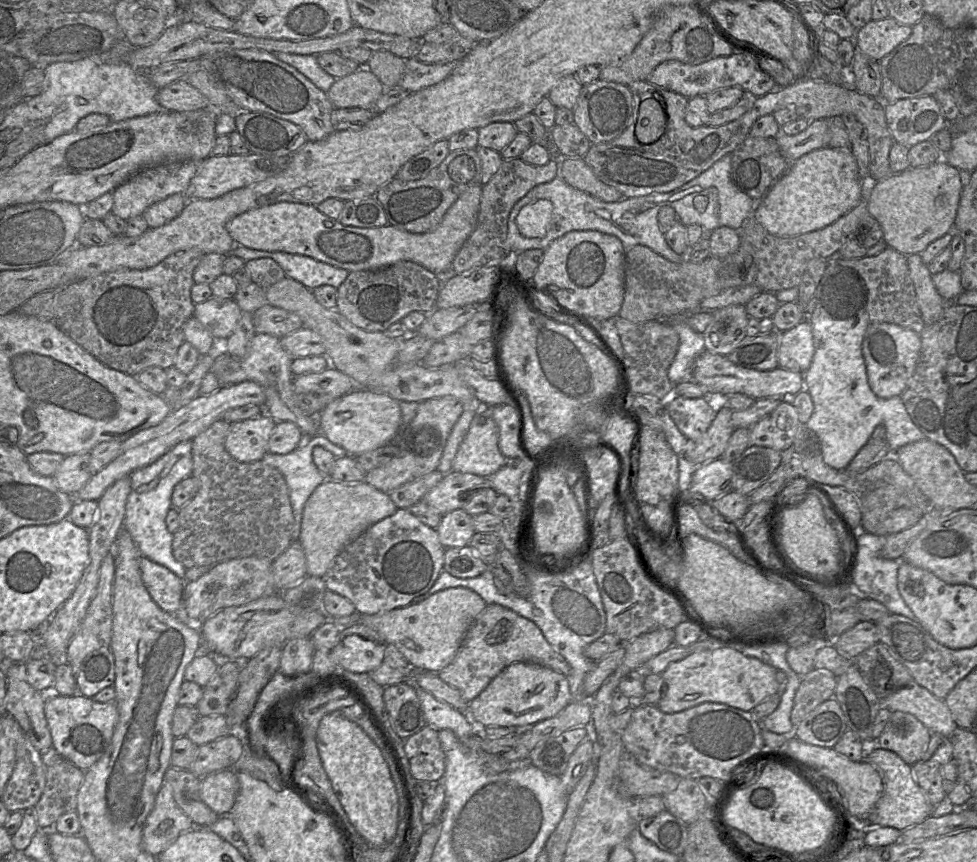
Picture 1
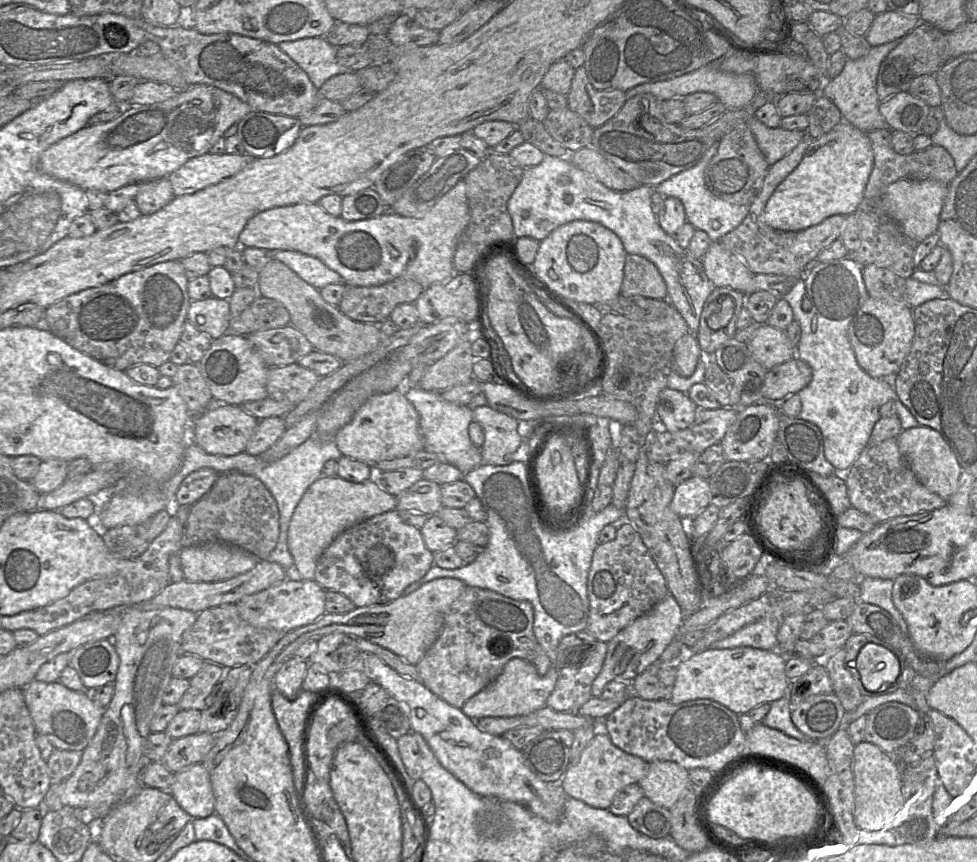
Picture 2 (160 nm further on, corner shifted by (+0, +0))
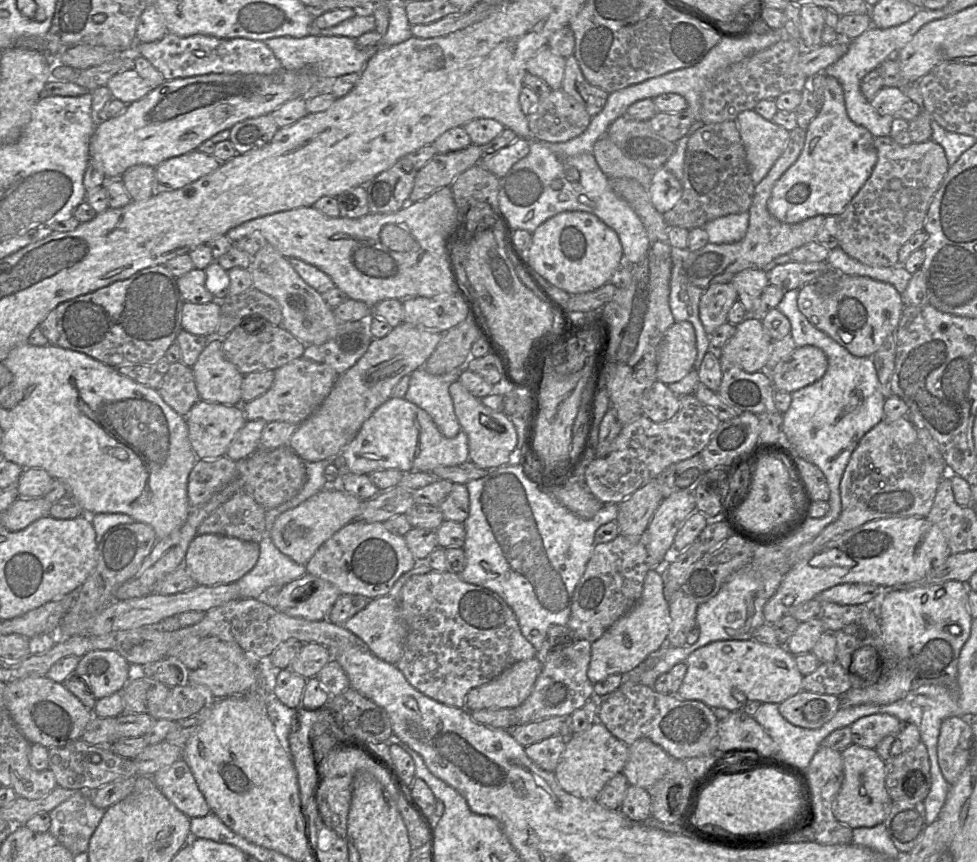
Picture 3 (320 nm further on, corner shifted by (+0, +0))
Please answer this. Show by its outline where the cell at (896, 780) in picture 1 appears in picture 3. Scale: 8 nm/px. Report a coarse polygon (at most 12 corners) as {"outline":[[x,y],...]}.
{"outline":[[875,749],[841,751],[836,819],[851,829],[884,823],[893,801]]}

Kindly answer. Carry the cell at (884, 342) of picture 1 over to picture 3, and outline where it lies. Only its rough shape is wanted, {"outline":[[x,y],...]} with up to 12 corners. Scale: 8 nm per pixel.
{"outline":[[841,275],[828,297],[803,285],[797,306],[850,354],[895,335],[904,309],[891,284]]}

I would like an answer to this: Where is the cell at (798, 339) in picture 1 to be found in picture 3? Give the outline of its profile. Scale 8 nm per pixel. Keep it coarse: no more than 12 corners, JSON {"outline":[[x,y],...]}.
{"outline":[[747,316],[719,356],[748,373],[765,370],[772,339]]}

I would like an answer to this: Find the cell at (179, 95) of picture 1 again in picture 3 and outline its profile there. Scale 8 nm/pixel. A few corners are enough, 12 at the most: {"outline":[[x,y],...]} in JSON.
{"outline":[[134,69],[114,75],[106,86],[125,104],[153,90]]}

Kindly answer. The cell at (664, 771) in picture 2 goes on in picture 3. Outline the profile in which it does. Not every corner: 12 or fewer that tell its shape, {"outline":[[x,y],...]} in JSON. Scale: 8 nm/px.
{"outline":[[649,738],[628,747],[629,785],[649,788],[671,757]]}

